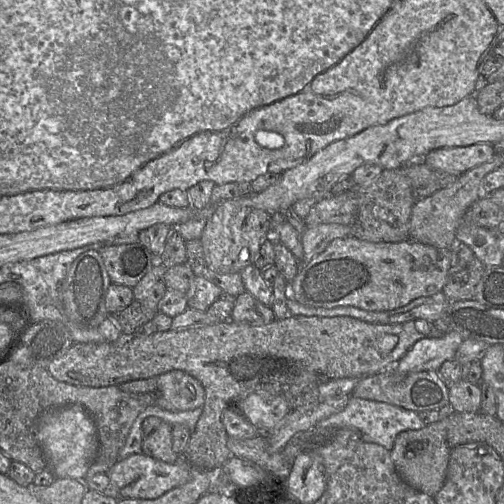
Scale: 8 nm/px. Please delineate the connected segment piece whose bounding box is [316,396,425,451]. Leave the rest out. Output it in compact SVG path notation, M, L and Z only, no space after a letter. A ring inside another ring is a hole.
M351 396L346 406L339 412L320 420L316 425L320 427L356 428L361 434L363 441L379 444L390 451L395 437L405 430L419 430L425 424L419 419L415 411L406 410L398 406L366 400Z

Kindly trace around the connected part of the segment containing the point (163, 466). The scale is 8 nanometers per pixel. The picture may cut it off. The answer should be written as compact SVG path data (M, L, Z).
M144 453L131 454L112 466L107 475L119 491L120 498L155 499L169 490L187 483L192 474L192 468L184 460L166 463L152 458Z

